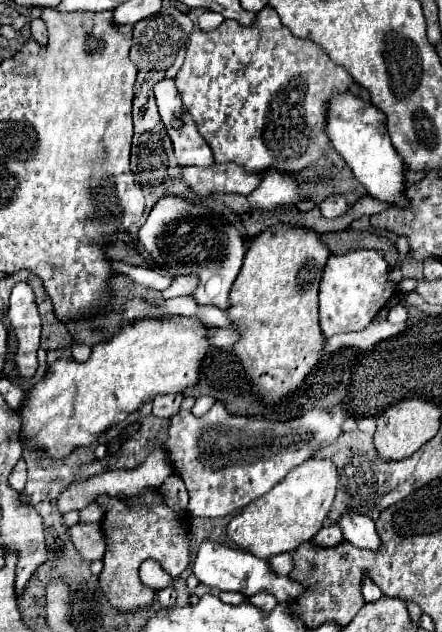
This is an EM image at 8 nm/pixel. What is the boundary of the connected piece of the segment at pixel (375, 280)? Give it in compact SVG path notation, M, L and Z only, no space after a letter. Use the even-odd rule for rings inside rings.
M350 249L342 255L330 255L319 285L319 321L324 337L336 333L362 331L378 315L394 293L396 283L388 279L388 263L376 249Z

